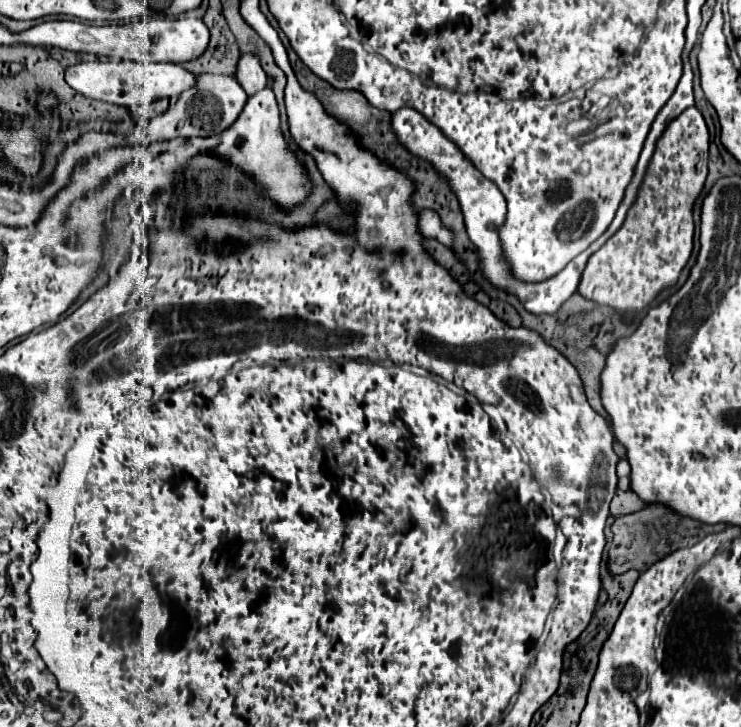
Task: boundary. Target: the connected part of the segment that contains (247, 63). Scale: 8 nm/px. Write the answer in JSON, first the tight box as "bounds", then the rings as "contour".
{"bounds":[235,55,267,95],"contour":[[[241,55],[235,77],[239,85],[243,85],[247,95],[255,95],[255,91],[261,91],[263,87],[267,87],[267,75],[261,69],[259,59],[255,55]]]}

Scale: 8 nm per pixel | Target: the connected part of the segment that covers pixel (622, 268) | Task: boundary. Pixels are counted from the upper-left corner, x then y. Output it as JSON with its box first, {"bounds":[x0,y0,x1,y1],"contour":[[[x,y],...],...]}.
{"bounds":[579,107,709,317],"contour":[[[697,107],[685,109],[679,117],[675,117],[667,125],[663,135],[659,137],[655,153],[647,165],[647,175],[639,187],[637,199],[631,205],[631,211],[627,213],[623,227],[603,245],[603,249],[593,253],[587,261],[579,285],[579,293],[585,299],[595,301],[597,305],[613,307],[617,311],[623,311],[627,317],[631,317],[641,309],[645,309],[661,289],[673,285],[681,269],[687,265],[693,251],[693,203],[701,193],[707,177],[707,151],[709,151],[709,131],[701,111],[699,113],[697,111],[699,111]]]}

